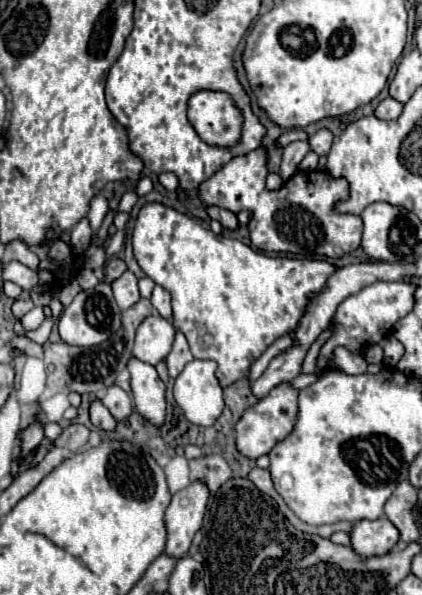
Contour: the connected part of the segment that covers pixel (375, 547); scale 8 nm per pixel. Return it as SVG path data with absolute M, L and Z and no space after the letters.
M387 518L359 520L353 524L349 538L351 538L351 548L357 556L371 558L387 554L397 544L399 532Z

